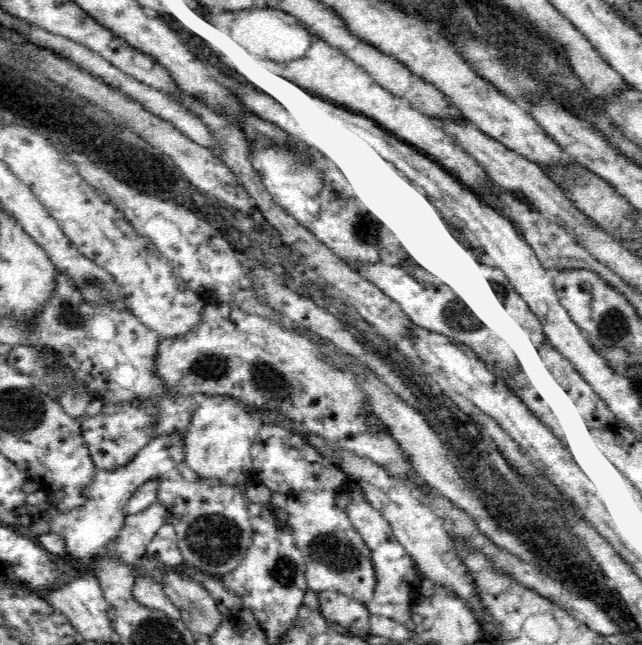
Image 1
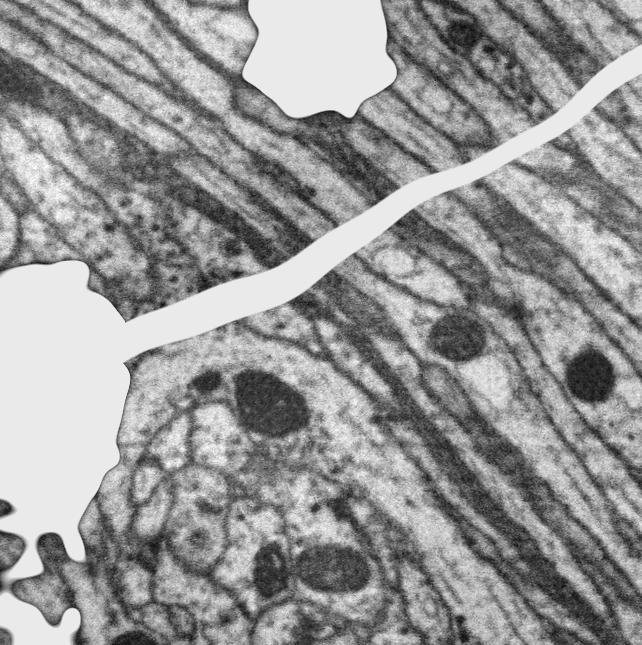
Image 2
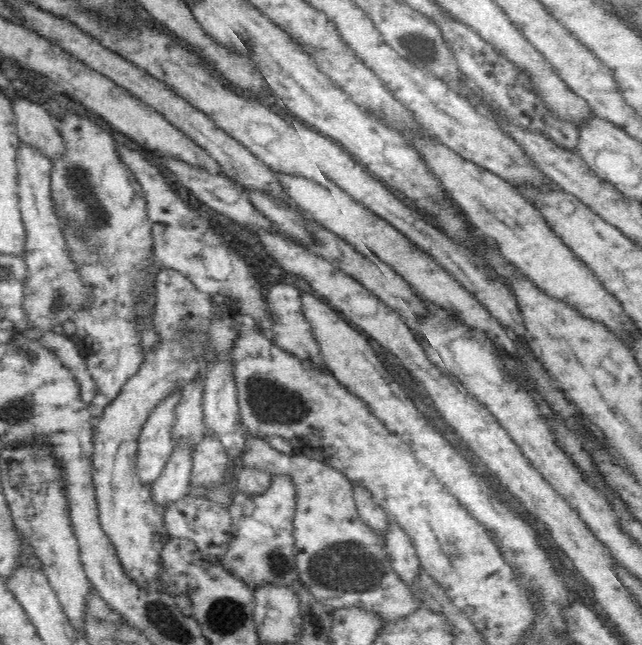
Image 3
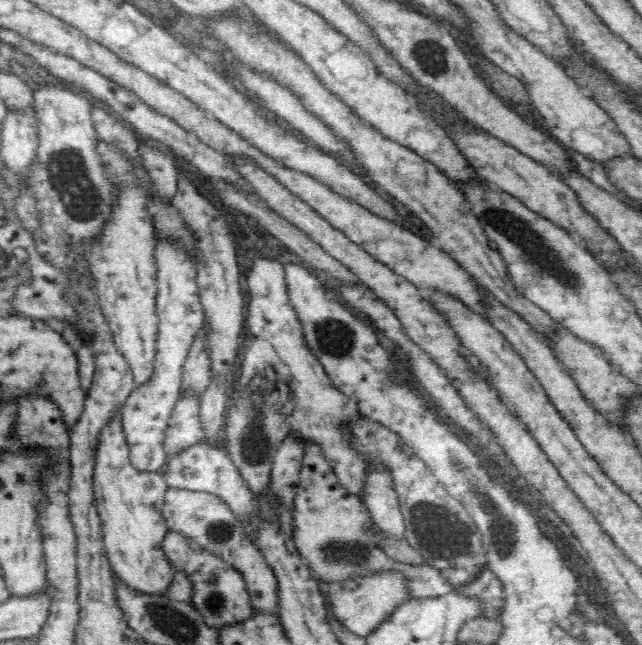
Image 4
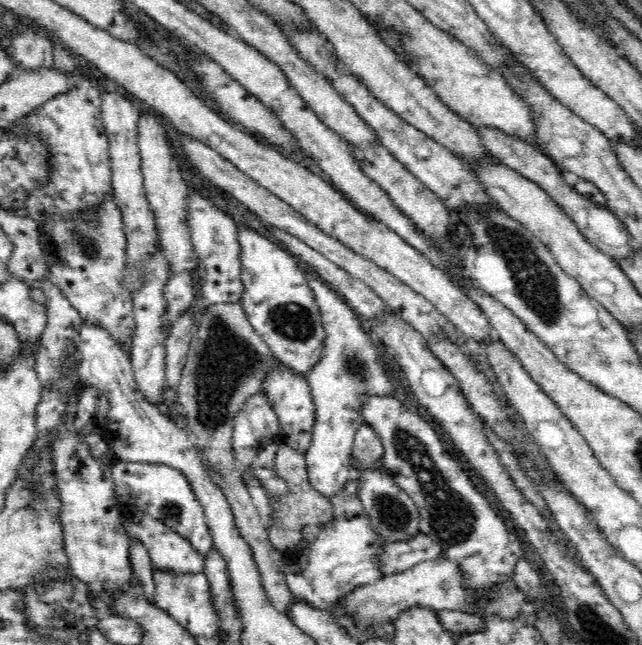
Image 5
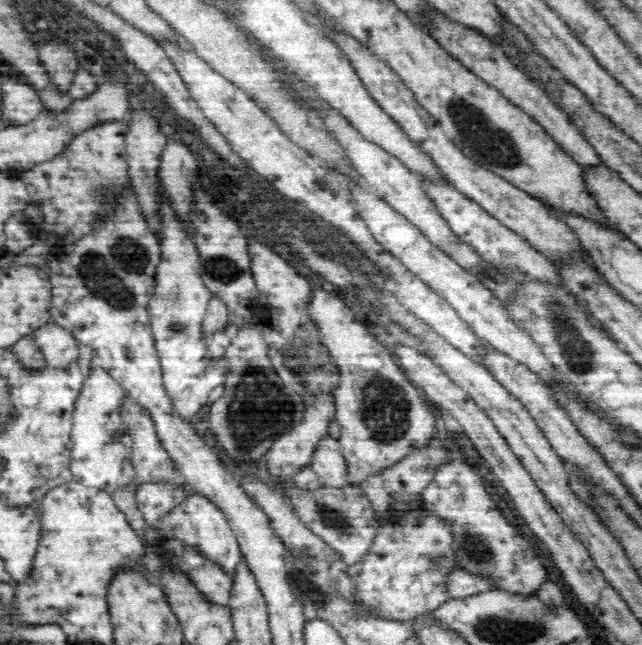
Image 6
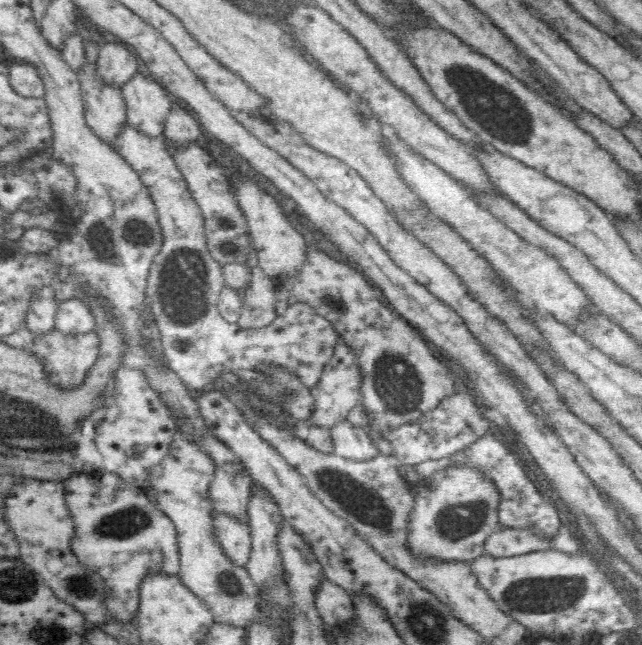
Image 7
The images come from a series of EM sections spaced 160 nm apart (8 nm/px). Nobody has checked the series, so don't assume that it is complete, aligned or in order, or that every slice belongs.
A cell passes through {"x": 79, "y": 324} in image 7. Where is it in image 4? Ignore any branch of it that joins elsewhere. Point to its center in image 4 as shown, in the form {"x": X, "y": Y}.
{"x": 17, "y": 355}

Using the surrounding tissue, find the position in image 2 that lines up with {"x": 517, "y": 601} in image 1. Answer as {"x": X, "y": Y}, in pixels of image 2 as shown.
{"x": 504, "y": 628}

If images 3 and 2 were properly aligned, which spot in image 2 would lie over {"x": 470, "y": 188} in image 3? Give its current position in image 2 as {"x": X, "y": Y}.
{"x": 480, "y": 204}

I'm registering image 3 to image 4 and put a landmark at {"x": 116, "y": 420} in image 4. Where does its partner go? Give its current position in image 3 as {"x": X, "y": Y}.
{"x": 123, "y": 430}

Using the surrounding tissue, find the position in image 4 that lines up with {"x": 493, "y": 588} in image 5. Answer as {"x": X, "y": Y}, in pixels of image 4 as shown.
{"x": 546, "y": 597}

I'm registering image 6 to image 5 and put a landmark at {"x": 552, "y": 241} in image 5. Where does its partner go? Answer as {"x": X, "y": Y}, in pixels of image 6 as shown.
{"x": 579, "y": 282}

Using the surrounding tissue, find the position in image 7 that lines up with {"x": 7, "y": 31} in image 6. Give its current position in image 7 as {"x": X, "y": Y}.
{"x": 6, "y": 18}

